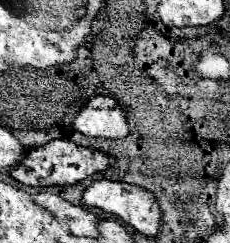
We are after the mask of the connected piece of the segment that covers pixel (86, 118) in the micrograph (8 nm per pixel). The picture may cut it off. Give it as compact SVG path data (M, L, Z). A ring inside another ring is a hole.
M95 96L83 104L73 120L73 130L93 138L123 138L129 134L125 114L109 96Z

